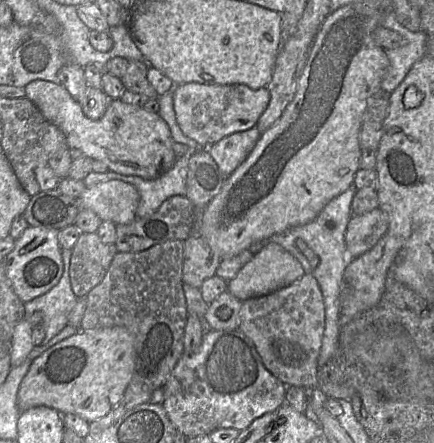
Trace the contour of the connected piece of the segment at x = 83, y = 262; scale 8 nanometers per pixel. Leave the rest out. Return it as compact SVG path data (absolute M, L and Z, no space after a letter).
M96 232L82 233L72 248L69 268L72 290L78 298L103 280L118 252L114 244L103 243Z

